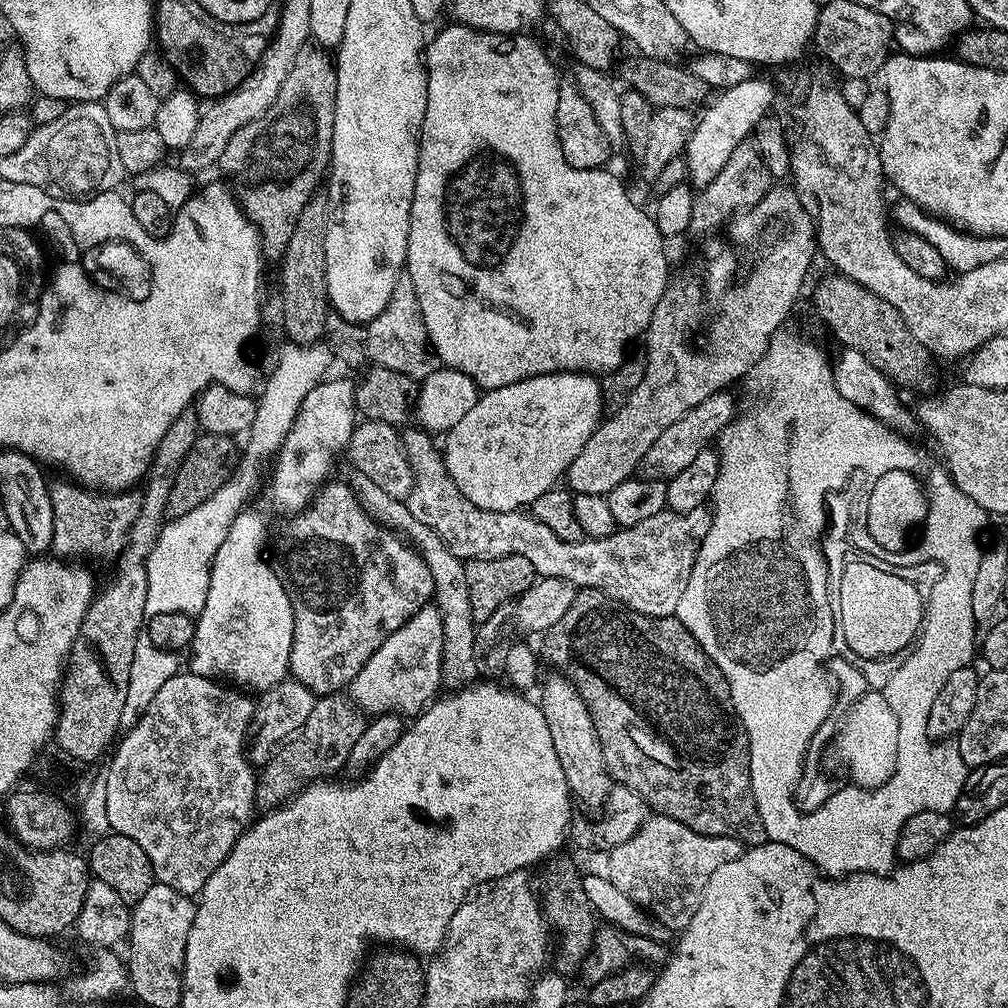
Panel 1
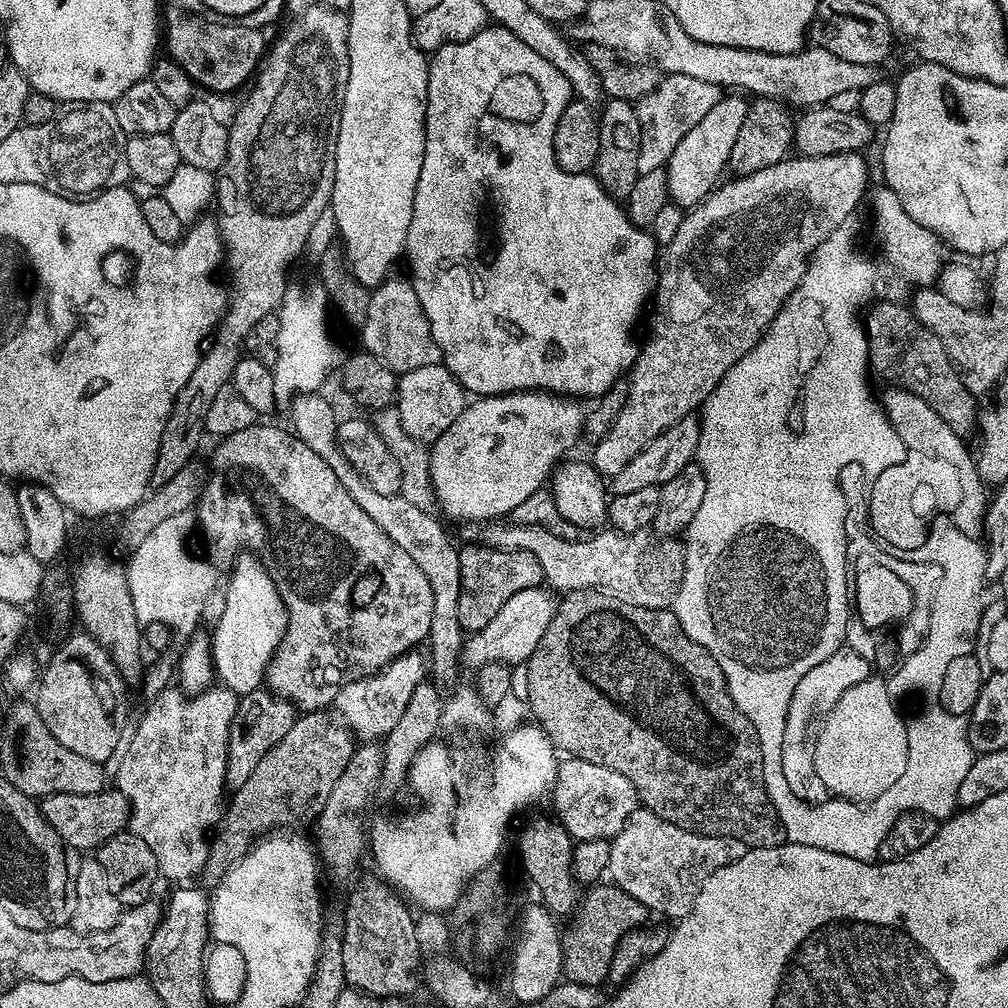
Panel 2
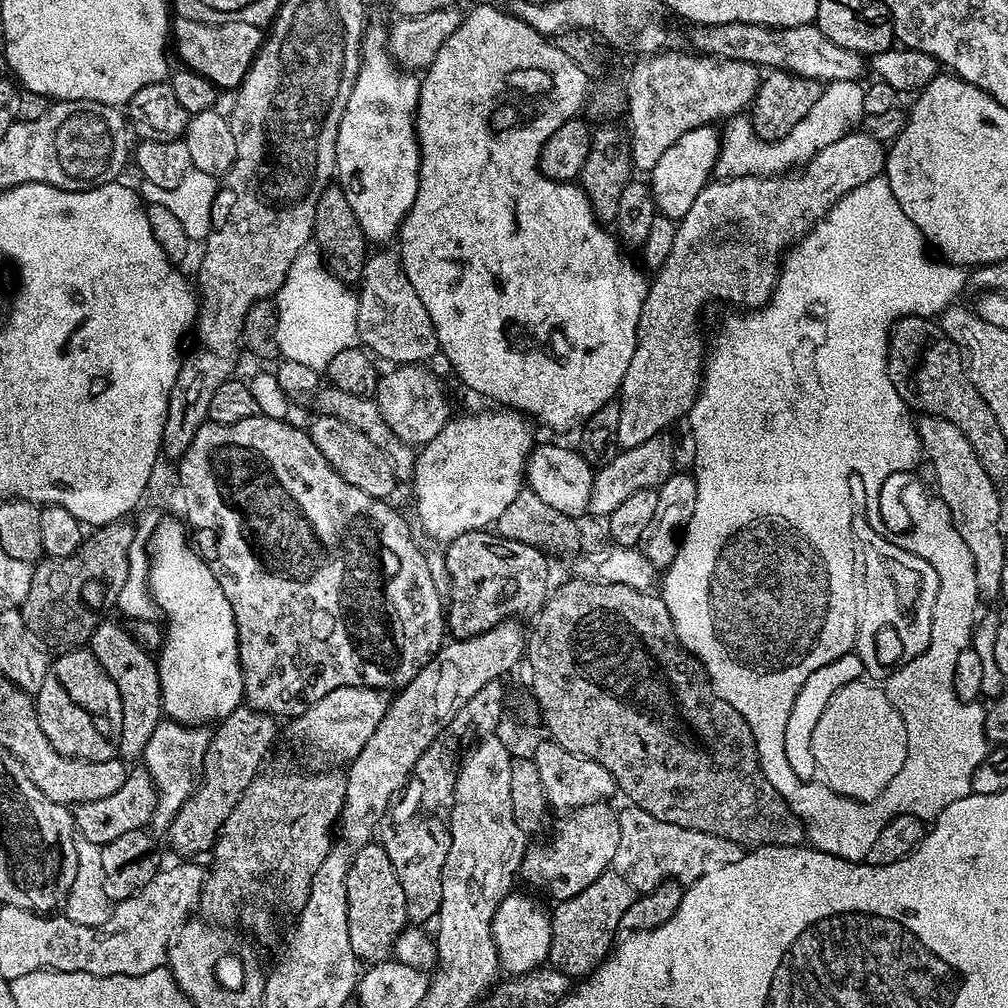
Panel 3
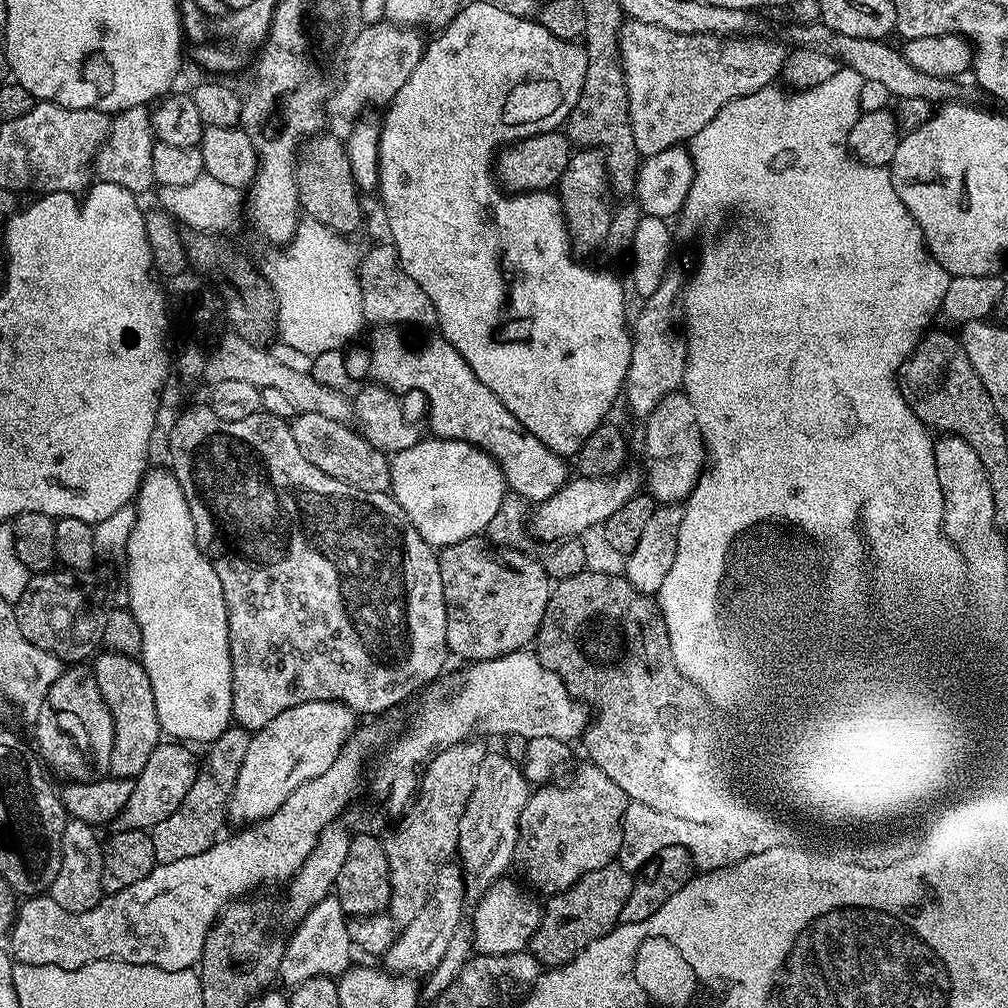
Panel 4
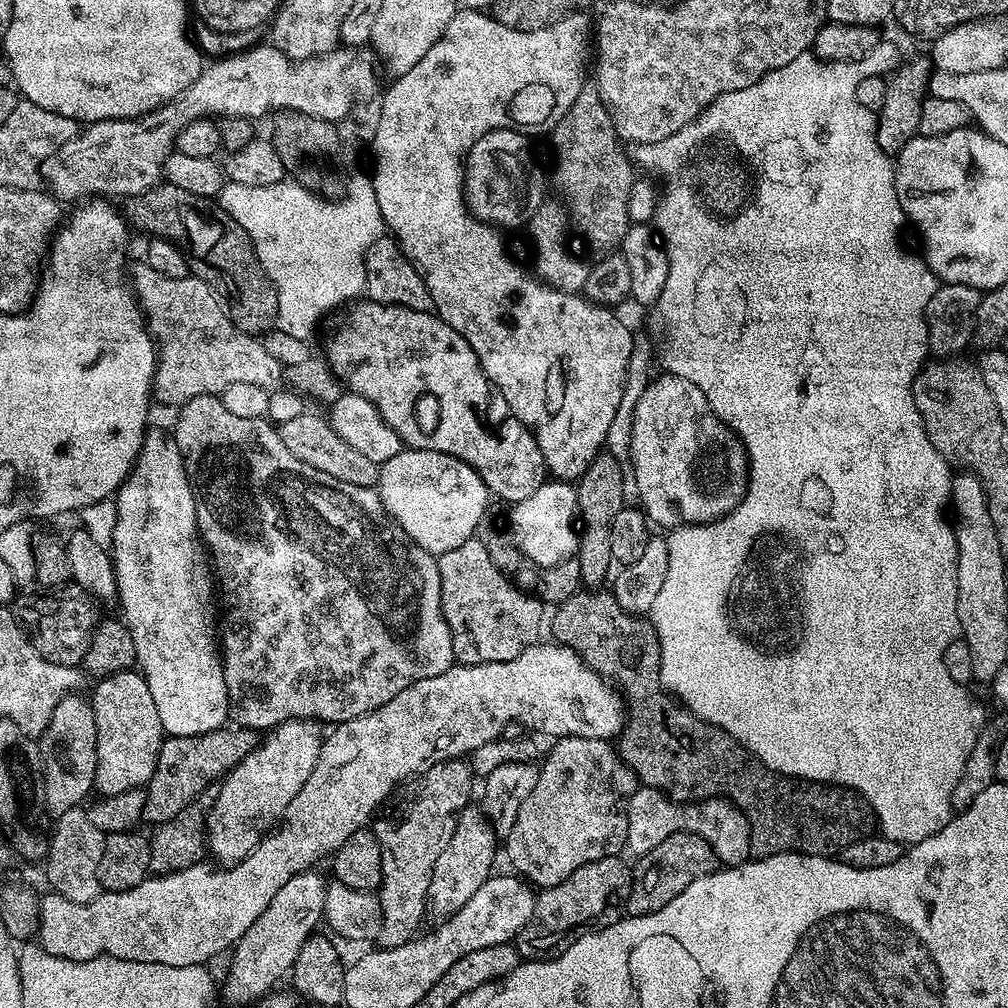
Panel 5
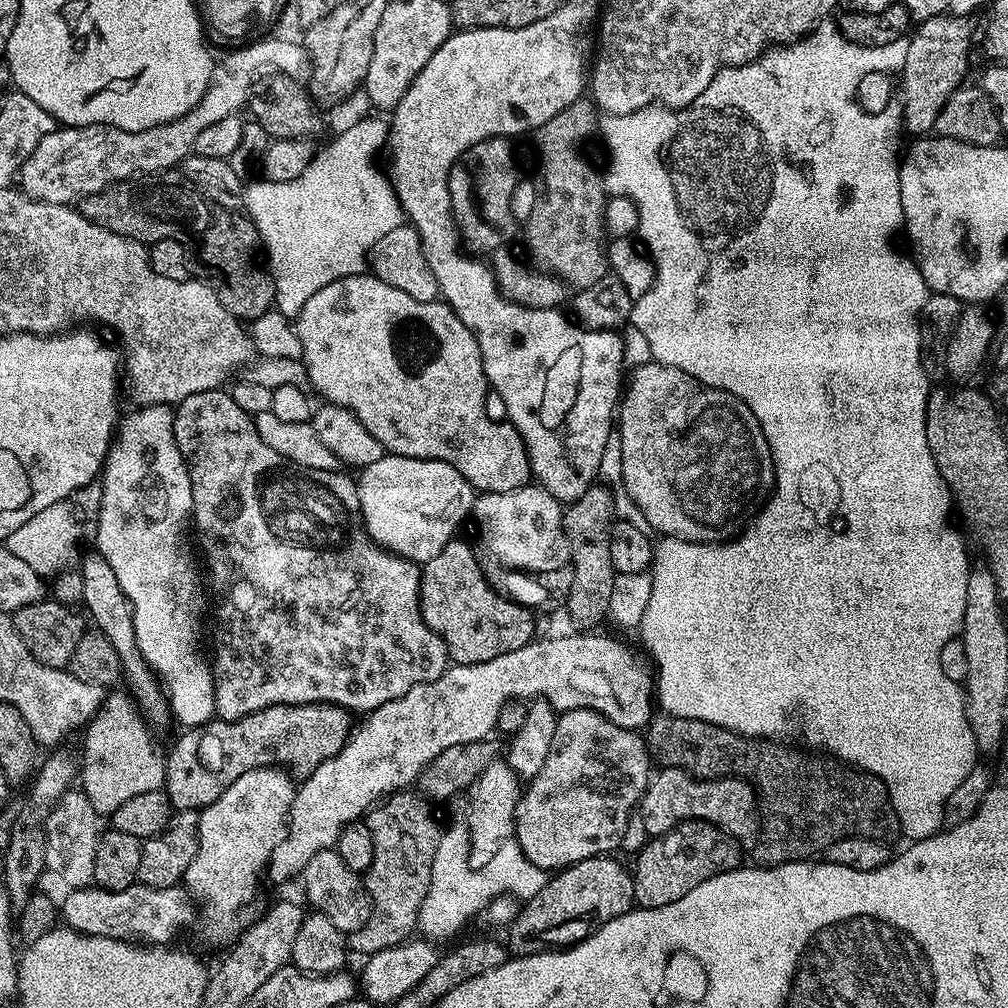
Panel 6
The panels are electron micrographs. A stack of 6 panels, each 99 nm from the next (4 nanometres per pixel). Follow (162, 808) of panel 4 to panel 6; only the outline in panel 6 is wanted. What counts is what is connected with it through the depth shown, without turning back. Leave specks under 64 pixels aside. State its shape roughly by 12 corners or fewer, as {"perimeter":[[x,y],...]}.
{"perimeter":[[275,704],[213,718],[167,749],[163,791],[181,812],[242,774],[309,776],[342,750],[353,713]]}

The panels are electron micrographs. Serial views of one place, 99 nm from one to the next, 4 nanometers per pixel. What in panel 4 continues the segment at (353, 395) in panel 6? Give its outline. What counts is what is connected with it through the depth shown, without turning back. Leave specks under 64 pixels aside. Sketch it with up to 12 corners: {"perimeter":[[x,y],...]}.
{"perimeter":[[372,336],[371,379],[424,392],[431,435],[496,459],[540,503],[569,461],[502,406],[443,336]]}

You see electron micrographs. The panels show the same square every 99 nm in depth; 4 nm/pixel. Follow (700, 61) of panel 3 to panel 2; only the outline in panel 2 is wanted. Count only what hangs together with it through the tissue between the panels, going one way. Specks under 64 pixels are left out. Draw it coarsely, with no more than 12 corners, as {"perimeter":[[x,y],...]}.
{"perimeter":[[665,75],[636,104],[640,174],[664,168],[722,89]]}

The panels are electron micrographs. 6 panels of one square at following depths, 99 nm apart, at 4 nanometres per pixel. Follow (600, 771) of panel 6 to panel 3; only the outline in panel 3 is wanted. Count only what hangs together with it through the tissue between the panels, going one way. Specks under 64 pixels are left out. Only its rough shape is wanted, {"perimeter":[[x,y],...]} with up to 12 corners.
{"perimeter":[[608,802],[561,815],[552,848],[529,847],[519,879],[556,902],[611,869]]}

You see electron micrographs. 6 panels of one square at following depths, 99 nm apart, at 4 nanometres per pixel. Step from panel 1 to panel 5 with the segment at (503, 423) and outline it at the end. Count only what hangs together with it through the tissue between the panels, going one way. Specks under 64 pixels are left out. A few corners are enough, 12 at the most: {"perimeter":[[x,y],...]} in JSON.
{"perimeter":[[405,447],[380,501],[439,558],[473,539],[490,493],[466,462]]}

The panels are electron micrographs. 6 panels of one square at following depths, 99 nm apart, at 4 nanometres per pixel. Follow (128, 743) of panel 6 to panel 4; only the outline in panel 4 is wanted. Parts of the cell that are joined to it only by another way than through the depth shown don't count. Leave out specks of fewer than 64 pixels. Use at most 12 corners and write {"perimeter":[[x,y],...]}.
{"perimeter":[[104,650],[98,690],[114,722],[108,770],[130,780],[162,742],[137,657]]}

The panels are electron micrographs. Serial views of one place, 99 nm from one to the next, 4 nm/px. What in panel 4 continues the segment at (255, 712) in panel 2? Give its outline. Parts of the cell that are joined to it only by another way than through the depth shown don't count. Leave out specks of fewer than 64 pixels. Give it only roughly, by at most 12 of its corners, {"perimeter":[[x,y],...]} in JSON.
{"perimeter":[[247,728],[207,745],[178,810],[150,829],[159,863],[210,850],[226,824]]}

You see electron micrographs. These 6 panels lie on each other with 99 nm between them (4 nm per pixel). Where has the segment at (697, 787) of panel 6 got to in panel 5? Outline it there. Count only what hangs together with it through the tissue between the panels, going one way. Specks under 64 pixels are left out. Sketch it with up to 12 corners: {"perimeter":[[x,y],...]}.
{"perimeter":[[637,787],[627,851],[639,858],[693,832],[724,866],[752,856],[748,820],[731,799],[673,800]]}

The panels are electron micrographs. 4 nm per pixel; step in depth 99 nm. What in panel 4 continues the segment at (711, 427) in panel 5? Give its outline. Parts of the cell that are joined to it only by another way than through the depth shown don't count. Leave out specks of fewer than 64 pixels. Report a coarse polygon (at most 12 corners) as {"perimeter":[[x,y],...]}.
{"perimeter":[[683,391],[643,421],[646,488],[679,505],[706,467]]}

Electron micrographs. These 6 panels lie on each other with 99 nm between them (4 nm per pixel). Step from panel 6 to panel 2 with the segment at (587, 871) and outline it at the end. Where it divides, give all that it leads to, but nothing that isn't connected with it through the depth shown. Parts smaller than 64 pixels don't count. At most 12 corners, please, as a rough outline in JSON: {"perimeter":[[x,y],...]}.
{"perimeter":[[611,882],[589,887],[560,938],[563,979],[608,979],[648,909]]}

